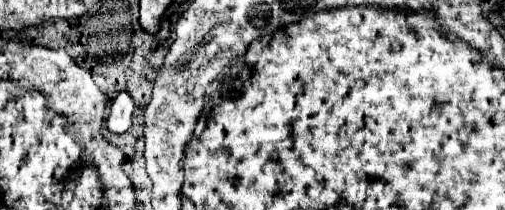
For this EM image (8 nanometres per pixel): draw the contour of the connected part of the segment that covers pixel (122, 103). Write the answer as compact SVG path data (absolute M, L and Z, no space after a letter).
M121 91L111 103L111 113L107 117L107 129L111 133L125 133L131 127L133 109L135 109L135 105L133 105L131 95Z

